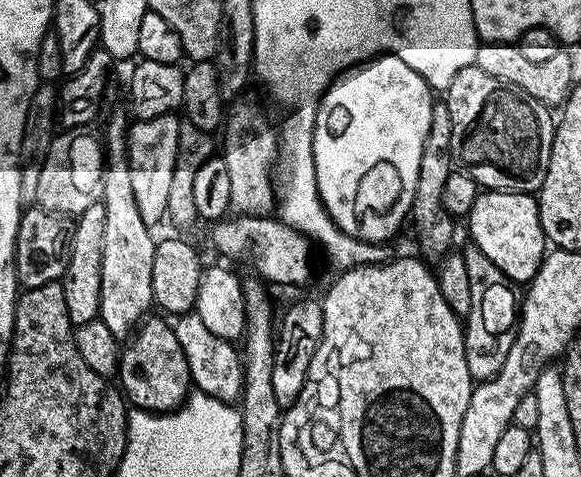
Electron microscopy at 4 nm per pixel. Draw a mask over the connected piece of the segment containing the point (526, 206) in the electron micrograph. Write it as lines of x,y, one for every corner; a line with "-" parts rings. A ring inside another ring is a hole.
483,191
472,206
468,223
473,247
484,250
484,254
488,254
515,285
529,285
548,251
548,241
540,226
537,199
529,192

